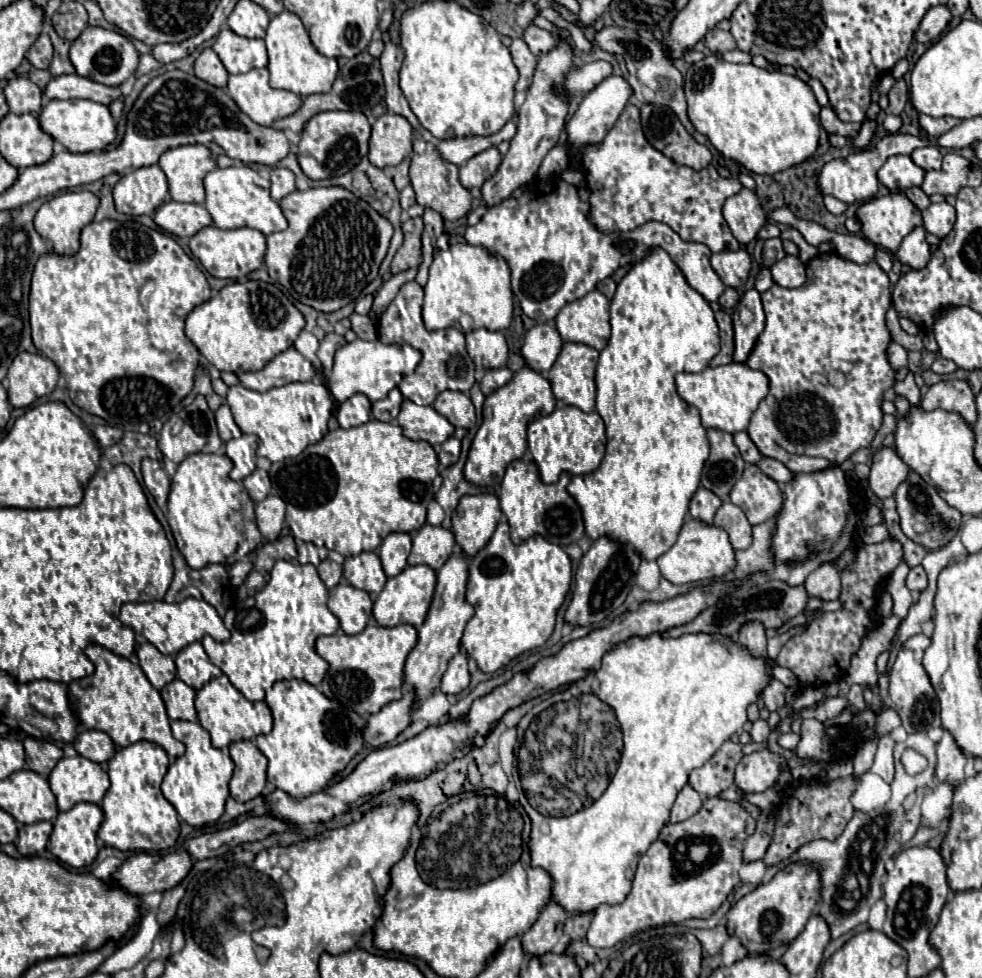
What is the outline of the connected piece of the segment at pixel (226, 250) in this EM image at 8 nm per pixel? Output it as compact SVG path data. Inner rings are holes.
M208 225L190 237L190 251L194 253L194 257L200 259L200 263L212 277L242 279L262 267L266 253L266 237L250 227L218 229L214 225Z

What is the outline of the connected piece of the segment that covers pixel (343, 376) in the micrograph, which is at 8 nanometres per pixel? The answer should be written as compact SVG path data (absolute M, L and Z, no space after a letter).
M354 339L352 343L346 343L336 351L334 369L328 377L328 389L338 403L346 401L356 393L364 393L370 401L378 401L384 399L388 391L402 381L402 377L412 374L421 358L421 353L407 344L395 345Z

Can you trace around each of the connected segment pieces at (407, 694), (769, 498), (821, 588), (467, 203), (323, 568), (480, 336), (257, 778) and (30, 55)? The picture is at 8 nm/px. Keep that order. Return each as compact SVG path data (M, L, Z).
M406 685L406 689L402 691L402 699L388 703L386 707L382 707L380 713L370 715L366 719L368 725L364 727L364 743L378 749L394 741L398 733L410 725L412 701L414 701L414 691L412 687Z
M746 465L742 479L730 493L730 501L744 511L750 525L758 525L780 511L784 495L780 485L764 475L758 465Z
M824 563L814 573L808 575L804 587L806 587L810 597L820 597L824 601L838 599L838 595L840 595L840 571L836 569L836 565Z
M420 139L414 141L414 153L410 161L410 185L414 187L416 201L422 207L434 209L446 221L458 221L460 217L466 217L472 209L472 193L458 181L458 167L446 163L434 143L424 143Z
M324 559L324 561L318 565L318 575L320 575L320 579L324 581L324 585L326 585L328 589L332 589L332 587L336 587L336 585L340 583L340 579L342 579L342 565L338 565L338 563L330 561L330 559Z
M476 329L466 333L468 355L472 357L476 371L506 367L508 345L502 333L492 333L488 329Z
M234 741L230 743L230 757L236 765L230 779L230 795L236 801L250 801L262 795L266 787L266 765L268 759L256 749L252 741Z
M42 33L42 35L36 39L36 43L28 49L26 59L28 59L36 69L46 69L46 67L50 65L50 61L52 61L52 53L54 53L52 41L50 41L50 37L48 37L46 33Z

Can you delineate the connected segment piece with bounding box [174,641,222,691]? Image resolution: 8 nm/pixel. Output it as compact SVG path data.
M200 641L184 647L178 655L176 655L176 669L178 669L178 677L192 689L200 689L204 687L210 679L222 675L222 671L210 663L208 655L204 653L204 647Z

